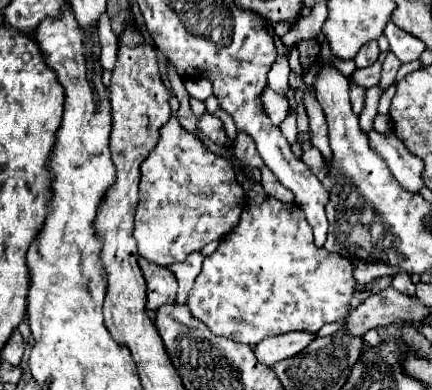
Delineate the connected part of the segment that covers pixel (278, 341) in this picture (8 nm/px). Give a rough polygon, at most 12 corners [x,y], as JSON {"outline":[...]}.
{"outline":[[283,333],[255,345],[263,365],[303,351],[313,333]]}

